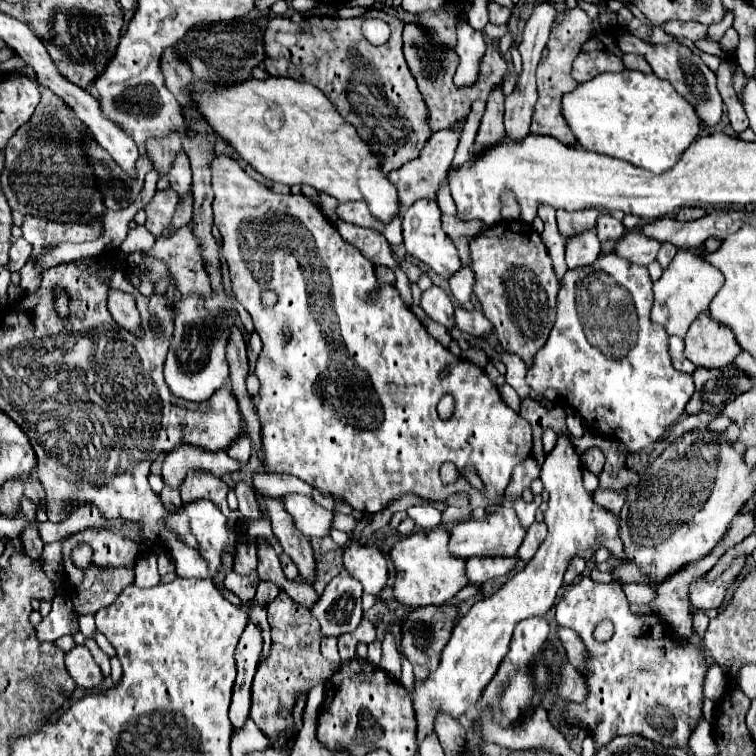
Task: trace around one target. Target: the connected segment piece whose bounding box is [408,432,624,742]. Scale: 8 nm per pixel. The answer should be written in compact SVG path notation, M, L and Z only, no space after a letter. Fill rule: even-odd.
M566 432L558 434L556 446L546 456L540 472L540 480L544 482L544 488L548 492L548 508L544 512L548 536L536 550L534 558L526 566L516 570L514 576L498 592L480 598L470 606L470 610L456 622L438 668L424 682L414 682L414 688L408 694L416 712L418 742L434 732L434 720L440 712L452 718L460 718L478 704L484 688L496 676L500 662L508 654L514 626L528 616L546 614L552 608L562 586L562 576L566 572L568 560L574 554L590 560L598 546L604 544L618 560L624 558L616 518L608 514L608 510L594 504L592 494L586 492L586 488L582 486L580 466L580 456L572 446L570 436Z

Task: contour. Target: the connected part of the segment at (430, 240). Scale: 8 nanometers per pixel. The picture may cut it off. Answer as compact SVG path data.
M416 200L404 214L402 234L404 234L404 246L406 246L408 254L412 254L414 258L428 264L440 276L448 278L450 274L454 274L462 266L458 252L456 252L456 246L450 242L450 238L444 234L442 226L440 226L440 208L436 202Z

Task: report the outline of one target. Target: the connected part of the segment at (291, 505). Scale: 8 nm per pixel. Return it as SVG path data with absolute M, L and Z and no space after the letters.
M288 494L282 498L286 512L292 516L296 528L304 536L326 536L330 532L332 512L320 506L312 496Z

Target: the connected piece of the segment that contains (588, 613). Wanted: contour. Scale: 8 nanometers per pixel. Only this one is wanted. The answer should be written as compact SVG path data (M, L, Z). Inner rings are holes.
M580 576L574 584L564 588L564 594L556 604L556 620L560 626L576 630L588 650L588 660L582 666L582 674L588 678L588 698L582 704L568 704L566 720L570 724L588 728L588 732L592 732L596 738L596 748L616 736L626 734L644 734L644 738L652 738L654 742L662 742L666 746L684 748L688 744L690 730L700 718L704 700L702 682L708 662L702 650L692 644L676 646L666 626L660 624L658 616L634 616L628 610L628 600L622 586L616 582L596 582L592 576ZM602 620L610 620L614 624L614 636L608 642L598 642L594 638L594 628Z

